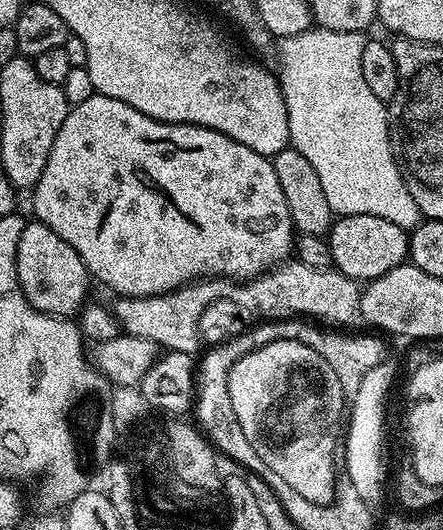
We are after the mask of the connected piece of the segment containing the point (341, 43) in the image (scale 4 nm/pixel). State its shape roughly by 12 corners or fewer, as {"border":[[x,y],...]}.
{"border":[[363,31],[276,44],[289,142],[334,216],[423,216]]}

